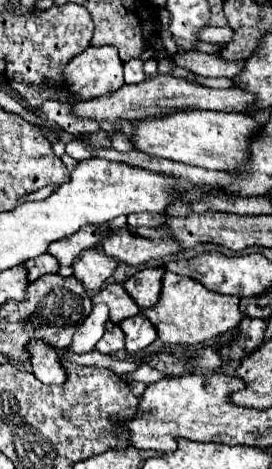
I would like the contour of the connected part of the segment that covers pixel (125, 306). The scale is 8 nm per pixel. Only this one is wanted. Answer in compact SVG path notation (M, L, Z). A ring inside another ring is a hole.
M111 283L105 285L95 297L93 303L105 303L109 307L109 319L113 323L121 323L127 317L137 315L141 309L137 307L137 303L129 297L129 293L123 289L123 285L119 283Z

